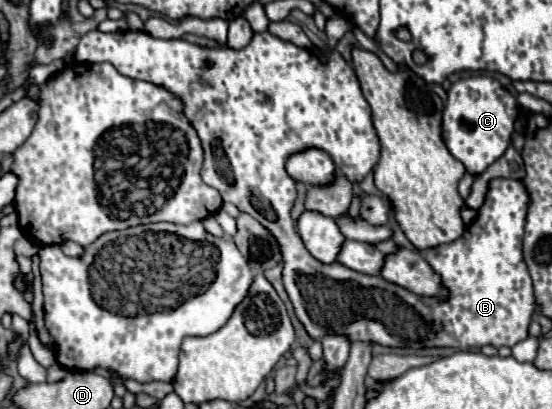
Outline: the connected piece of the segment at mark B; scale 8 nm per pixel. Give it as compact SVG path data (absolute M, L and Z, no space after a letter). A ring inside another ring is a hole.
M91 31L79 41L75 59L79 63L107 61L127 77L163 85L185 103L185 115L197 129L205 151L205 161L201 169L203 181L215 187L221 193L223 201L233 203L239 207L239 211L245 211L251 217L255 217L277 239L281 247L285 291L295 307L297 319L303 323L311 339L319 339L323 335L343 335L349 341L367 341L385 347L411 349L473 349L483 345L493 345L499 349L503 345L513 347L515 343L527 339L527 329L535 311L535 295L521 251L525 215L531 203L523 181L491 179L487 185L485 201L479 207L475 221L467 225L465 233L453 243L439 245L427 251L427 259L433 271L441 277L441 285L447 289L445 301L437 297L417 297L415 293L385 281L381 275L361 275L359 271L353 271L341 263L325 265L313 259L313 255L309 255L309 251L305 249L291 217L291 207L297 193L295 181L285 171L285 159L291 153L303 151L307 147L319 147L333 157L335 167L351 181L361 181L379 161L379 137L371 121L371 107L361 93L355 71L337 51L331 51L331 61L325 65L313 51L301 49L289 41L281 41L269 31L255 33L251 43L241 51L229 47L205 49L183 39L157 39L145 31ZM203 65L215 65L215 75L201 79L199 71L203 69ZM361 319L371 319L373 331L349 331L349 325Z

